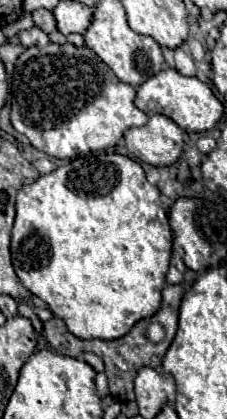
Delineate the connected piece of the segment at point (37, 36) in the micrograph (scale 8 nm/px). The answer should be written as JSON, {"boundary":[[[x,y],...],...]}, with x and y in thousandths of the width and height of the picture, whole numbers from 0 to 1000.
{"boundary":[[[132,67],[132,72],[106,72],[106,76],[88,76],[79,81],[79,91],[88,91],[88,100],[97,100],[97,110],[203,110],[220,95],[211,95],[211,81],[203,76],[185,76],[176,67]]]}

